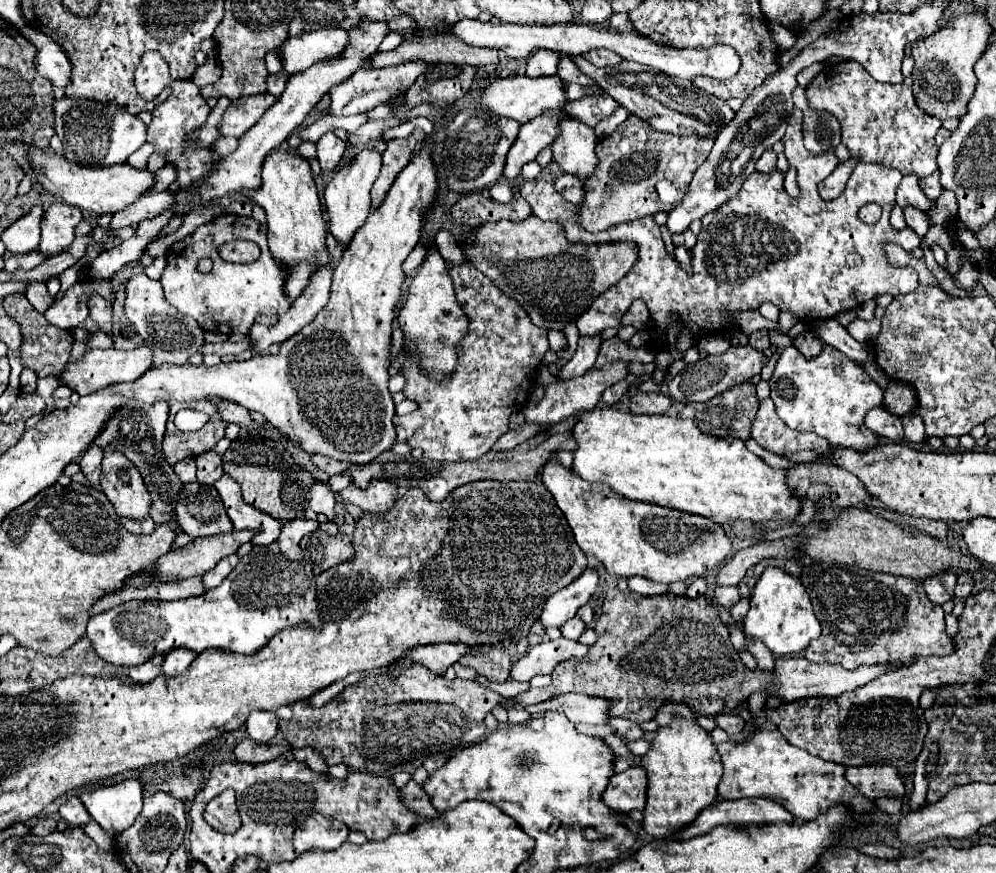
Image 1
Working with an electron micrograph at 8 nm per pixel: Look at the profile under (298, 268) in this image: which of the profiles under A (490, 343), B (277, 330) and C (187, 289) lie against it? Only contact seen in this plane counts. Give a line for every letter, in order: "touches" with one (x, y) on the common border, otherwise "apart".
A: apart
B: touches (310, 279)
C: touches (278, 262)

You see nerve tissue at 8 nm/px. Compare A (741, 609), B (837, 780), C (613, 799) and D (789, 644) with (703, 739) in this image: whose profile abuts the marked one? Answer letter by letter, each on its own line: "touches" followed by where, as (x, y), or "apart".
A: apart
B: touches (722, 770)
C: touches (646, 783)
D: apart

